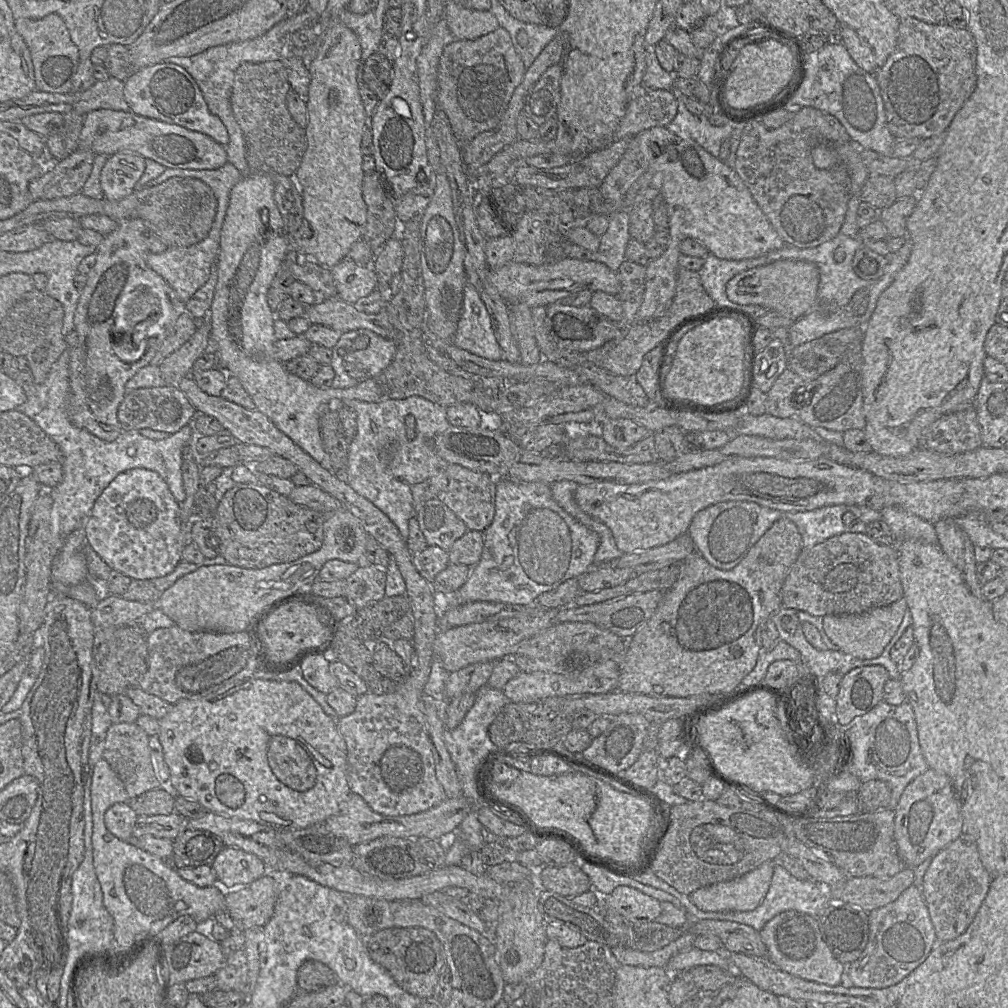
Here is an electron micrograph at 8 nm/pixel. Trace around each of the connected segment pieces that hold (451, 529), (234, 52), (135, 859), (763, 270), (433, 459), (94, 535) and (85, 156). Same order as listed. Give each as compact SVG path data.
M437 497L427 501L415 516L428 546L438 546L447 552L468 531L466 524Z
M288 17L257 38L214 46L191 57L170 57L164 61L183 67L195 79L209 111L217 116L227 129L229 142L225 148L228 162L234 165L243 176L248 175L250 171L247 162L246 140L243 131L235 120L230 102L235 72L245 62L262 63L281 59L288 46L287 31Z
M100 759L93 767L90 785L93 819L93 866L103 893L103 904L114 920L114 937L118 949L135 946L146 937L158 934L178 917L188 915L199 926L213 919L218 911L226 911L225 895L229 888L217 880L216 886L198 887L180 877L176 868L132 844L120 840L105 826L104 816L115 803L128 803L124 784L110 767Z
M777 260L767 265L743 271L726 285L730 301L740 305L759 305L775 310L798 321L818 304L819 269L813 262L803 260Z
M420 396L405 399L384 397L378 402L347 400L339 405L351 407L357 413L357 433L348 445L344 479L357 494L381 510L406 541L409 535L409 520L414 516L412 488L436 474L444 464L436 453L435 438L451 426L447 420L447 408Z
M135 468L128 470L126 472L120 473L101 493L101 495L96 500L91 513L89 515L88 521L85 526L86 540L93 551L104 561L107 566L112 571L118 571L123 575L129 577L131 580L147 580L151 581L156 578L164 577L170 574L181 561L182 551L185 545L190 542L188 533L182 529L179 523L179 504L174 499L172 493L170 492L166 482L161 478L161 476L151 470Z
M77 149L56 163L47 173L30 183L32 200L69 197L81 192L92 171L95 156L90 150Z

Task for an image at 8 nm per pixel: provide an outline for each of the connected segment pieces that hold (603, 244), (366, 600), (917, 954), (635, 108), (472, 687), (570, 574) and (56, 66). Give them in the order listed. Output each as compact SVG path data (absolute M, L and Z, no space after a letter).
M629 211L612 213L609 226L605 234L600 236L600 245L596 252L592 252L591 259L617 271L626 260L625 252L631 238L629 233Z
M371 564L359 568L345 580L344 597L357 610L385 597L386 571Z
M929 857L914 869L914 883L896 900L869 912L869 938L860 957L846 965L847 979L852 986L862 988L886 988L900 982L919 966L938 943L921 887L924 875L932 859Z
M636 86L612 142L634 137L650 128L667 127L677 115L678 103L675 91Z
M480 662L450 673L445 684L445 697L451 699L464 692L476 693L490 678L495 662Z
M496 479L495 515L490 526L483 531L481 559L472 567L467 582L460 589L438 600L440 613L475 601L533 605L542 593L595 567L598 534L573 518L554 500L549 483Z
M51 13L41 19L18 18L15 28L29 48L36 90L52 93L71 92L73 79L80 64L80 55L61 16Z

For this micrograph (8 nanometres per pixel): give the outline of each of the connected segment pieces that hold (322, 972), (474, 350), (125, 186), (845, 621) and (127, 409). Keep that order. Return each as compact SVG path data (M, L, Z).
M316 960L304 961L297 970L298 991L319 992L338 983L336 974Z
M470 284L465 286L463 303L464 309L453 344L481 358L504 360L488 309L479 291Z
M118 152L108 157L100 173L100 184L108 200L125 198L145 171L145 158L129 152Z
M902 597L890 605L873 608L862 614L825 616L823 628L839 651L862 660L873 659L882 654L896 634L907 609L906 600Z
M177 386L140 388L125 394L118 409L118 420L123 432L149 428L174 434L189 425L197 413L189 399Z

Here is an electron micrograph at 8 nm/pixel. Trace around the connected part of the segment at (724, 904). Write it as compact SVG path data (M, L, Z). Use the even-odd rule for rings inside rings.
M768 860L738 878L699 888L689 897L703 911L754 910L769 890L775 864Z

